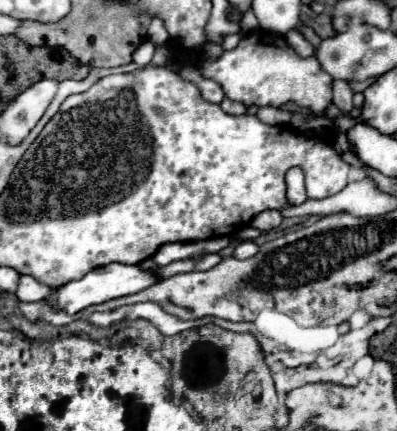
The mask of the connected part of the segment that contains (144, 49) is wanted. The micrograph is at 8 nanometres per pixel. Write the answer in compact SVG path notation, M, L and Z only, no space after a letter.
M146 40L146 42L142 42L142 44L136 48L132 60L134 60L138 66L148 66L148 64L152 62L152 56L154 56L154 44L152 44L150 40Z

